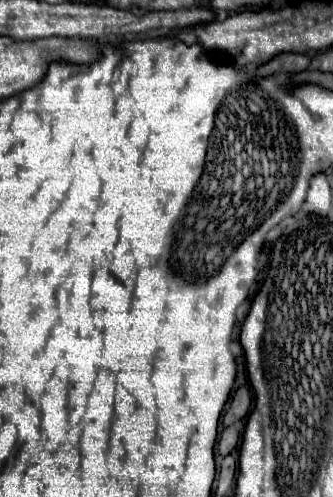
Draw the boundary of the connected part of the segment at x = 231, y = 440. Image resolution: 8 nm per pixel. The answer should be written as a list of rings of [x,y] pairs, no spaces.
[[[226,427],[218,439],[218,455],[226,457],[232,453],[232,449],[238,445],[238,431],[234,427]]]

